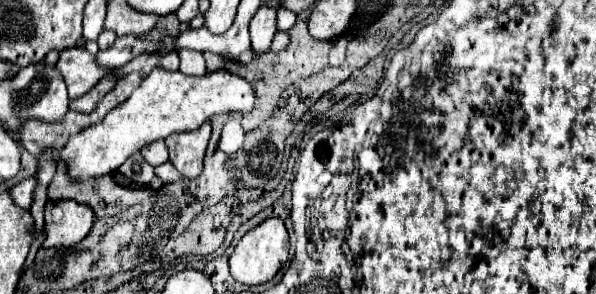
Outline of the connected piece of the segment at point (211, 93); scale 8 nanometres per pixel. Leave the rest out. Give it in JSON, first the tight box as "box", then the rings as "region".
{"box":[62,68,252,182],"region":[[[154,68],[150,76],[130,94],[130,98],[112,108],[104,120],[84,128],[76,136],[70,136],[68,144],[64,146],[62,162],[66,164],[66,172],[74,182],[100,178],[116,172],[126,158],[154,140],[166,138],[174,132],[192,132],[214,114],[250,112],[252,108],[252,86],[232,72],[218,70],[192,78],[180,72],[164,72],[162,68]]]}

